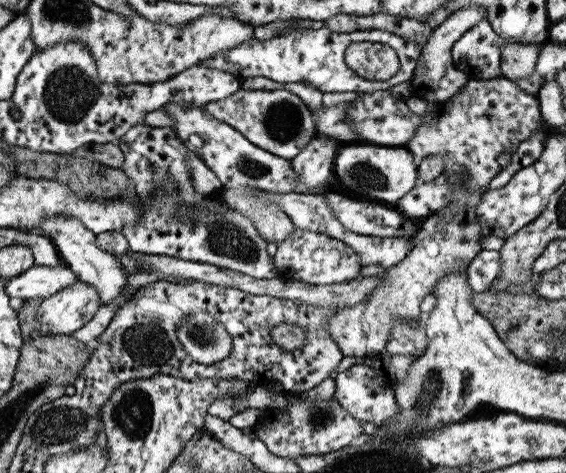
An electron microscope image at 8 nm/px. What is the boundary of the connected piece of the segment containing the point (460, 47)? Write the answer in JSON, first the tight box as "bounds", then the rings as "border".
{"bounds":[452,19,515,79],"border":[[[487,19],[462,35],[452,46],[452,61],[470,79],[494,79],[501,73],[501,47],[515,44],[513,40],[500,38]]]}

